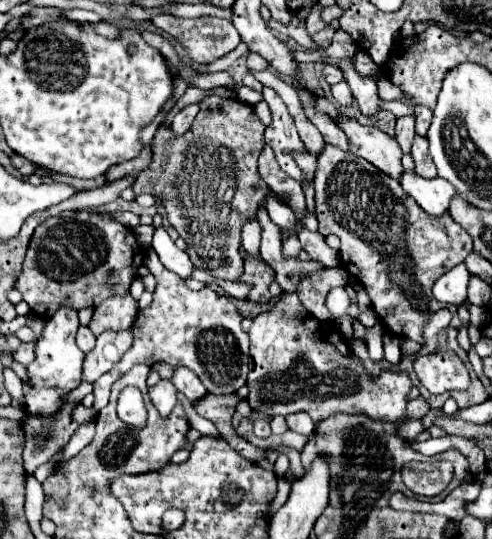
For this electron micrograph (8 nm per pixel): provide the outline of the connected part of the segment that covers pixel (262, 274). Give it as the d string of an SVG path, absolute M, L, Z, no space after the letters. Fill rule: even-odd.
M246 257L244 261L244 273L240 277L242 283L252 285L250 293L248 293L248 301L256 301L256 303L270 303L272 295L268 291L270 283L274 281L274 271L270 267L266 267L264 263L256 261L254 257Z

